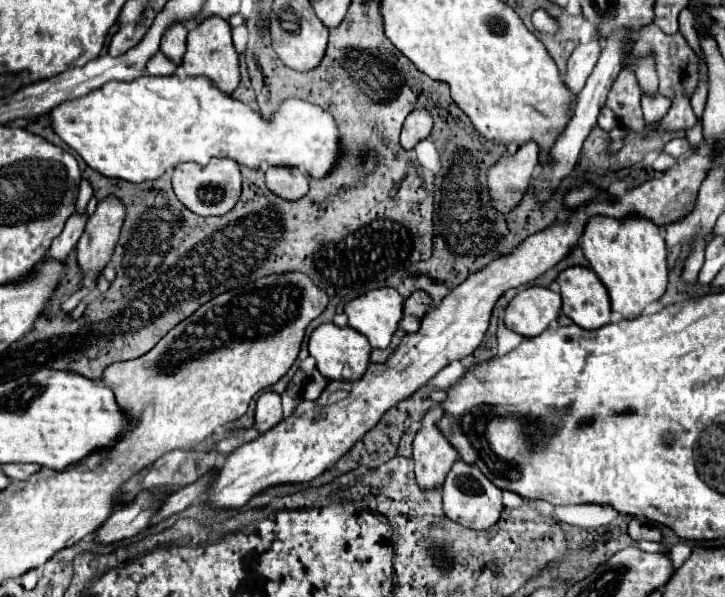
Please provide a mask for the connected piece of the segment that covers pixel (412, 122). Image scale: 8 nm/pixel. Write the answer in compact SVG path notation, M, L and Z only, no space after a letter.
M426 109L412 111L404 121L400 143L404 149L414 149L414 145L426 139L430 131L432 131L432 115Z

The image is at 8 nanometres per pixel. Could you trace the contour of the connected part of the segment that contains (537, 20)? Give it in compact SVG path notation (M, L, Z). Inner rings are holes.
M536 11L532 15L532 23L538 31L546 31L546 33L554 33L558 29L558 21L554 21L546 11Z

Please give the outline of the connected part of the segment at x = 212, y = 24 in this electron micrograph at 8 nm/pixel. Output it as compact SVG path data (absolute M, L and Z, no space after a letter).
M208 17L206 21L190 29L188 39L186 39L186 53L180 63L182 71L190 77L198 77L198 75L210 77L210 81L214 81L220 91L232 93L240 83L240 65L238 65L238 53L232 45L230 31L232 29L228 21L218 19L218 17Z

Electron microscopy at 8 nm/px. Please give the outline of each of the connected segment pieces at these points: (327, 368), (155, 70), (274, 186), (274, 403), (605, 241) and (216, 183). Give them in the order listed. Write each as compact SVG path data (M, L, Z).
M334 323L318 325L310 335L308 349L326 379L340 379L346 363L352 367L352 379L360 379L370 363L370 343L352 327L338 327Z
M158 51L156 55L152 55L146 63L146 71L150 75L174 75L176 73L176 63L170 61L162 51Z
M266 169L266 187L286 201L302 199L308 189L308 177L300 169Z
M266 391L258 397L256 403L256 421L254 421L254 429L260 433L266 433L268 429L272 429L274 425L278 425L282 421L282 403L280 403L280 395Z
M594 217L586 225L580 247L592 271L608 289L612 311L620 313L624 319L638 317L648 303L664 295L668 285L666 243L660 229L648 219L624 217L624 221L616 221L612 217Z
M212 159L206 167L192 163L176 165L172 173L172 189L178 201L192 213L200 217L224 215L240 199L240 167L234 161L220 161L220 159Z

